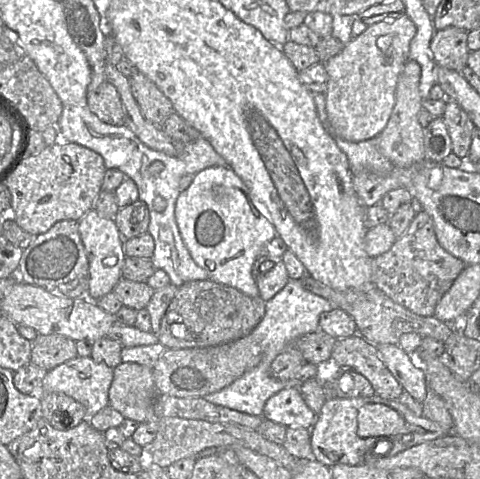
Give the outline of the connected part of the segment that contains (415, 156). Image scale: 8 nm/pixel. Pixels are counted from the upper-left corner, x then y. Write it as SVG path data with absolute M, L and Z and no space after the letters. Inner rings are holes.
M408 60L398 77L392 114L386 127L377 135L381 154L395 167L409 167L425 159L423 127L418 119L419 112L423 108L423 98L419 93L420 78L420 65L416 61Z

